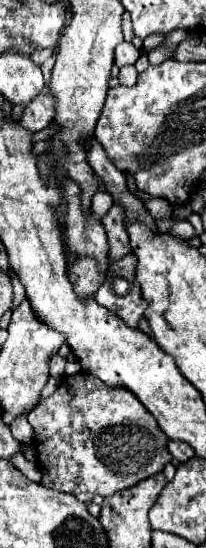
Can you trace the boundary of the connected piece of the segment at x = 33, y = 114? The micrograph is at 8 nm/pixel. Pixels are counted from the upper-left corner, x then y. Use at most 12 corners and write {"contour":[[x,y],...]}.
{"contour":[[40,94],[24,110],[20,124],[40,132],[52,120],[52,98]]}

